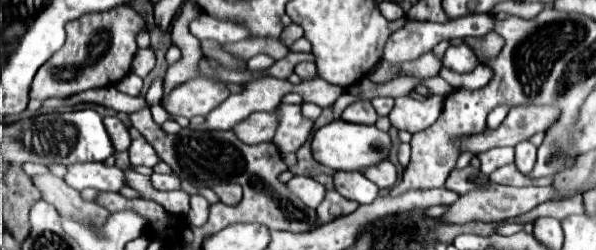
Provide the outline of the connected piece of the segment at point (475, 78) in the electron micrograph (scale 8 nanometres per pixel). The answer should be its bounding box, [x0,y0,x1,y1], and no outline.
[441,65,493,89]

